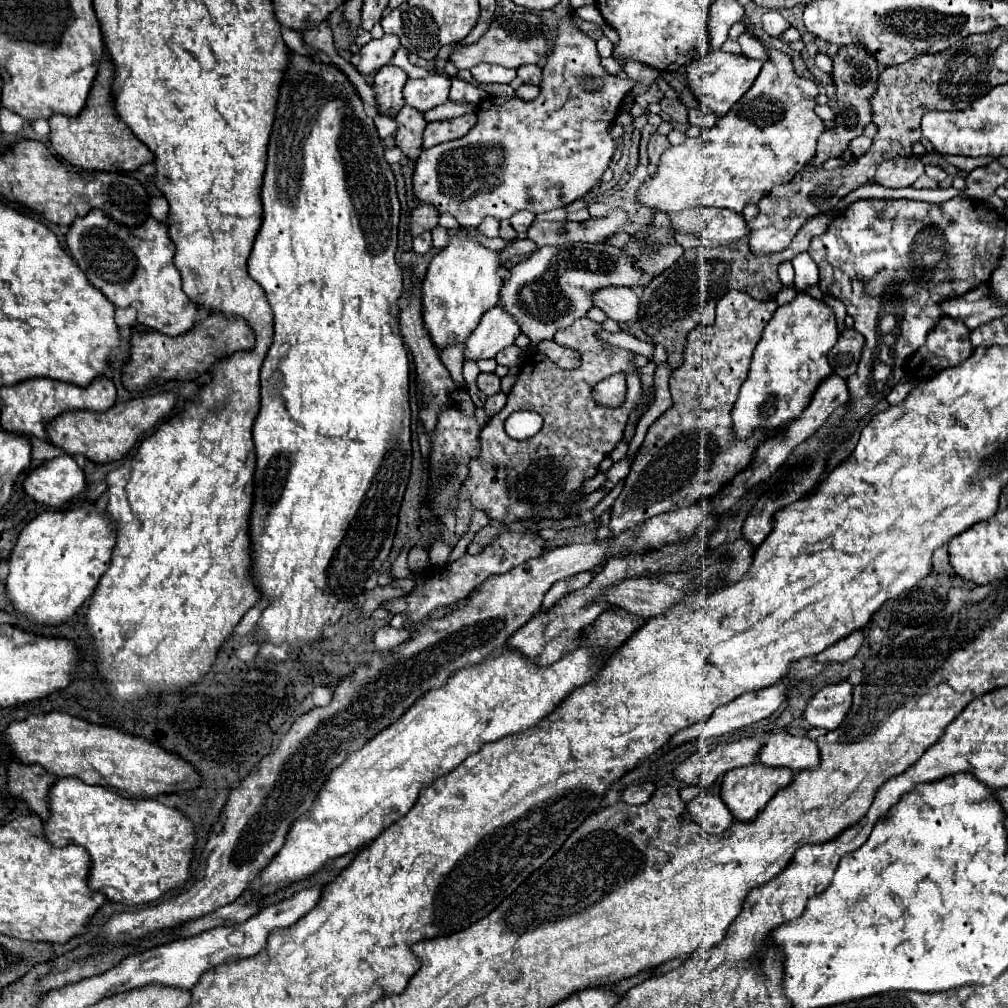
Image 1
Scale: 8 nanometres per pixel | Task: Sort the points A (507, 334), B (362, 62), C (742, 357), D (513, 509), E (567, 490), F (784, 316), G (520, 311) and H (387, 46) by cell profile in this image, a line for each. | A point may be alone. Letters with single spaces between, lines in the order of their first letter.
A
B H
C
D E
F
G

